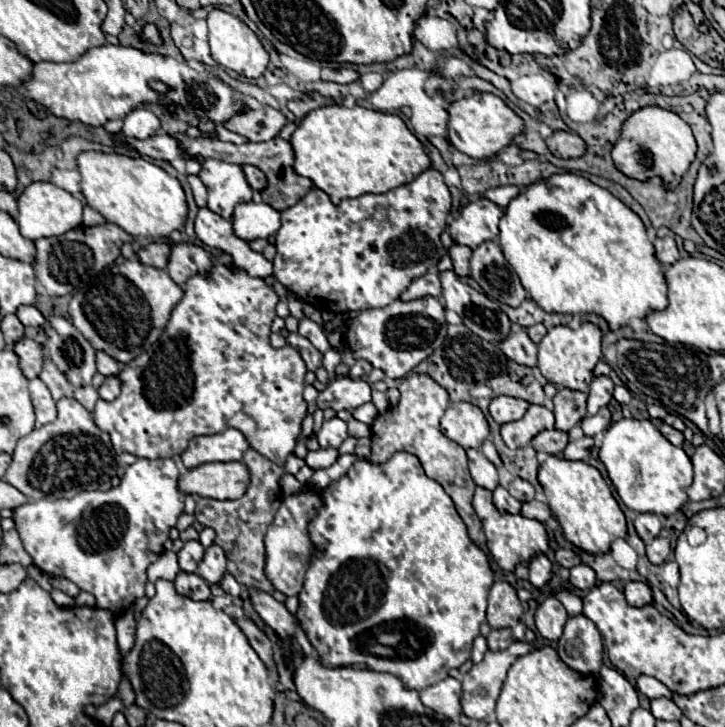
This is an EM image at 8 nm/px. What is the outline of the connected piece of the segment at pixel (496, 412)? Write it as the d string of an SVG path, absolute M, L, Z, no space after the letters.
M496 396L490 400L490 416L494 418L494 422L498 424L506 424L512 420L520 420L526 412L530 404L520 400L520 398L512 398L512 396Z

